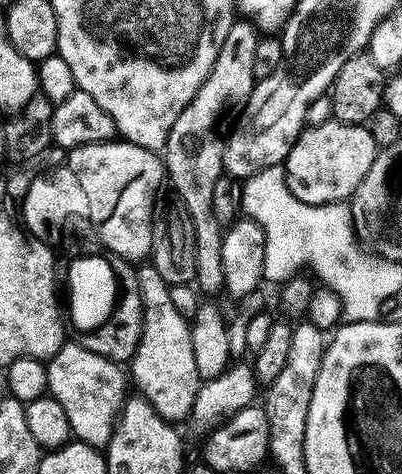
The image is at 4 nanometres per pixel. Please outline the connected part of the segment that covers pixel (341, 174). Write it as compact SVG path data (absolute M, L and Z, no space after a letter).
M335 119L320 126L307 126L286 155L286 185L296 198L300 198L300 202L336 204L349 201L360 182L364 182L364 174L372 170L372 162L379 151L369 127L345 124Z

